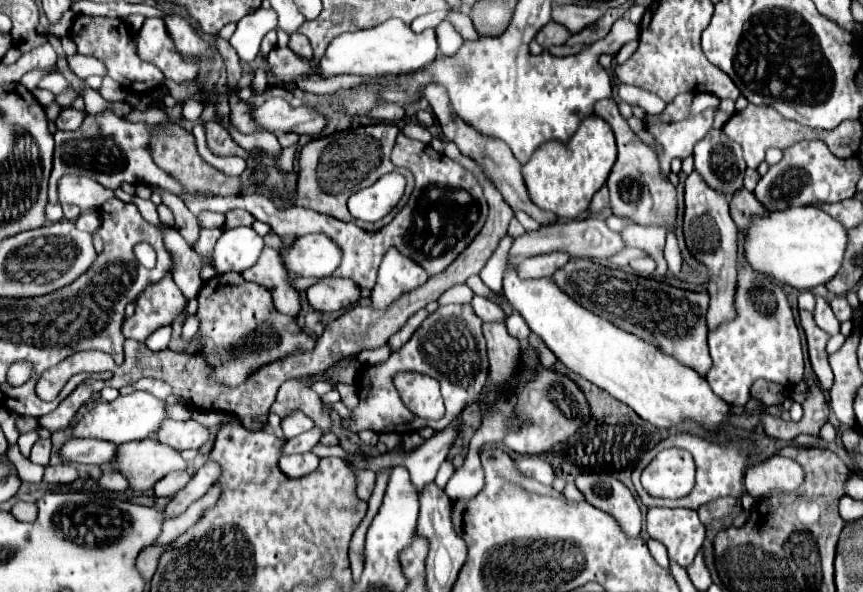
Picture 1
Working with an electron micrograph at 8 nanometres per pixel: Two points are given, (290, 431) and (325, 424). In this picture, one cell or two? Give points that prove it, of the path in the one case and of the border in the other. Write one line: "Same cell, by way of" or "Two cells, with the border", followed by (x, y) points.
Two cells, with the border (282, 419), (286, 414), (299, 409), (313, 420), (317, 426)

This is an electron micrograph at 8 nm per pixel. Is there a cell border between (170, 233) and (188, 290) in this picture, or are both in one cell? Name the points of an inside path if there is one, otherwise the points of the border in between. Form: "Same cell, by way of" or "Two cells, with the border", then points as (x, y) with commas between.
Same cell, by way of (178, 262)

